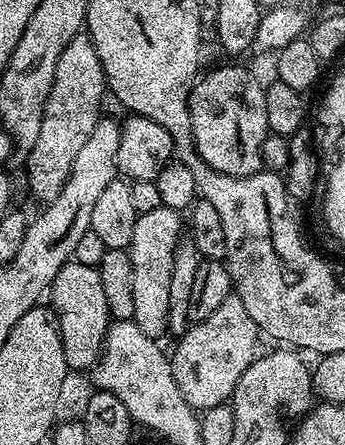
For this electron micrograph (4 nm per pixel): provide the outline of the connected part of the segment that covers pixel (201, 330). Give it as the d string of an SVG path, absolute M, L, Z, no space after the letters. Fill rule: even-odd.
M231 293L225 296L221 308L213 312L203 322L192 321L184 334L178 335L175 354L170 355L173 376L181 388L181 396L197 412L202 412L230 403L231 394L237 388L237 380L253 364L260 353L259 338L261 331L253 324L245 304Z

